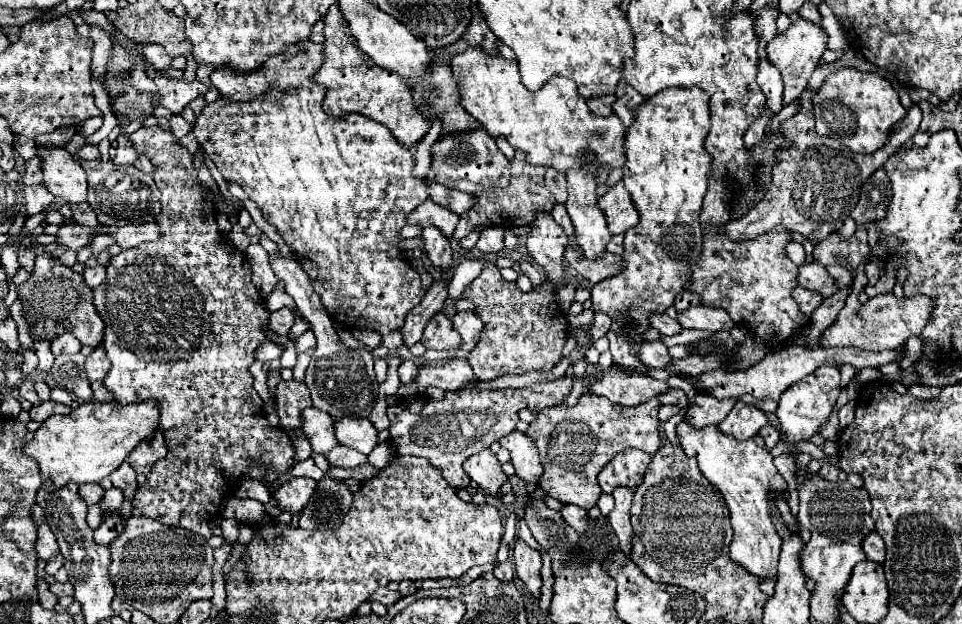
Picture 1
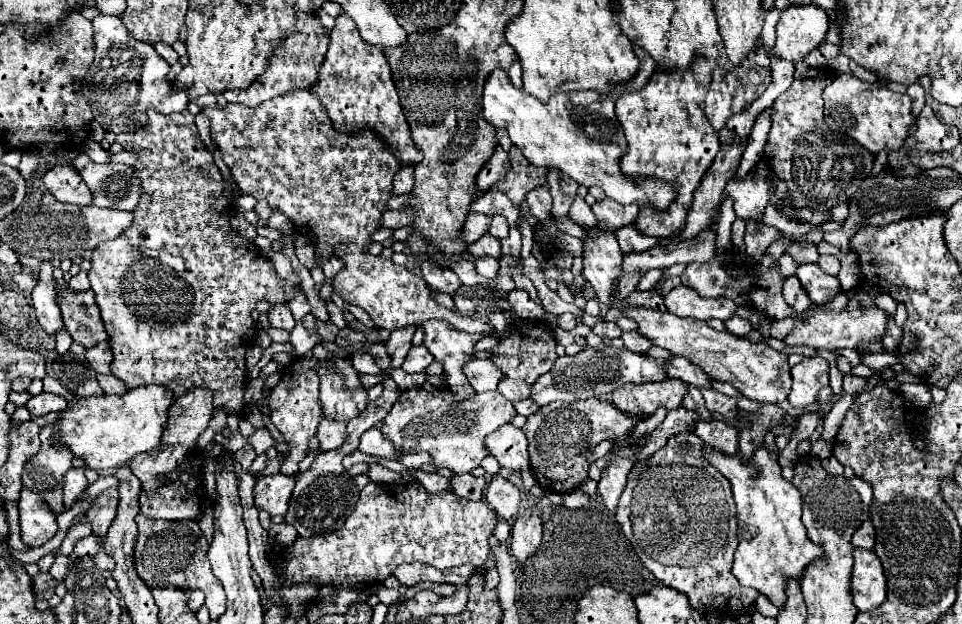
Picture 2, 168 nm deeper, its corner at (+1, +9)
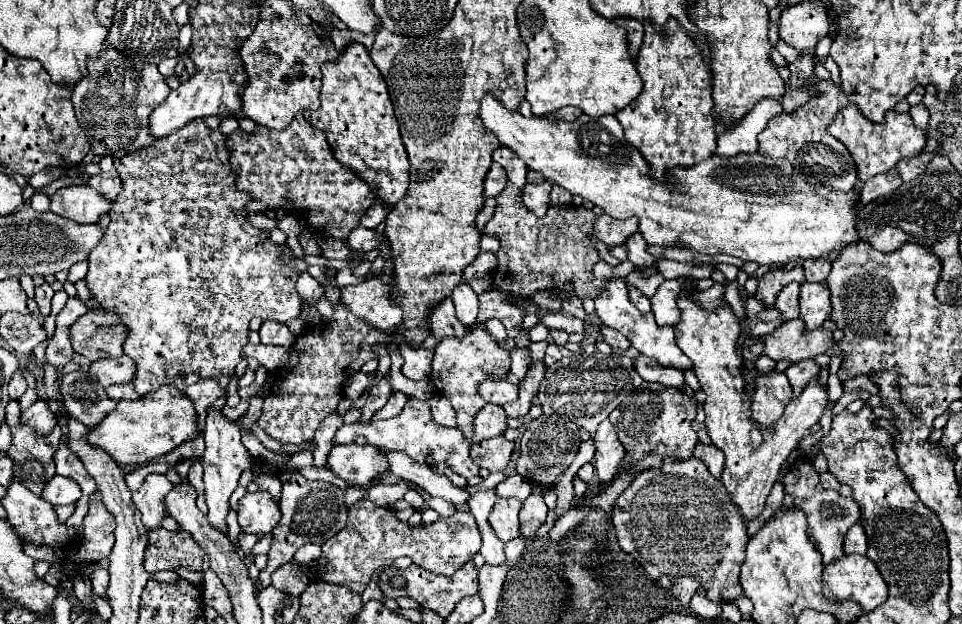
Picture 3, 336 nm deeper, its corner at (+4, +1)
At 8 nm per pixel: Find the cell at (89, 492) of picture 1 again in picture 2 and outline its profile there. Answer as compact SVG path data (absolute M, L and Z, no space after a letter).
M72 468L64 476L64 496L66 496L66 508L88 488L88 480L84 476L82 468Z

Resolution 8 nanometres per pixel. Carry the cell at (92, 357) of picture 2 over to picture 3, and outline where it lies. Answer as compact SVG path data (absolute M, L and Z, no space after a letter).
M125 354L119 358L95 360L89 366L89 374L105 388L111 384L127 384L135 380L135 362Z

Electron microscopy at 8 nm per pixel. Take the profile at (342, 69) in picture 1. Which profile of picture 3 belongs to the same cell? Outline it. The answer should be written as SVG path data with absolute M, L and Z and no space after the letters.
M351 44L337 62L323 64L321 108L307 118L311 126L325 132L331 140L333 156L351 168L363 182L377 190L377 198L395 206L409 188L409 160L401 142L399 124L393 114L387 84L371 62L363 44Z

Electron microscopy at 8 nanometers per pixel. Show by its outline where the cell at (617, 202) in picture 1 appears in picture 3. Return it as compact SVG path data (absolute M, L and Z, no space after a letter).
M607 214L599 216L595 220L595 228L593 228L593 236L599 238L607 248L613 246L623 246L625 240L637 232L637 220L615 220Z

